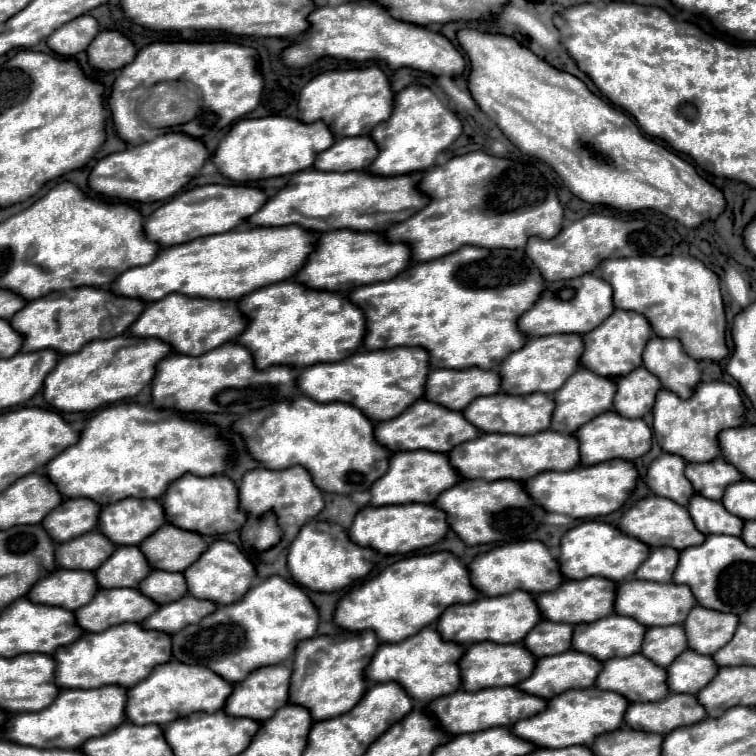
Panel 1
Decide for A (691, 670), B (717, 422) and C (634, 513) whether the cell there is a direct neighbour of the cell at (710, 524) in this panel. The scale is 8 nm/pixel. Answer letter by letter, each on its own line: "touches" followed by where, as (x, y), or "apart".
A: apart
B: apart
C: touches (694, 522)

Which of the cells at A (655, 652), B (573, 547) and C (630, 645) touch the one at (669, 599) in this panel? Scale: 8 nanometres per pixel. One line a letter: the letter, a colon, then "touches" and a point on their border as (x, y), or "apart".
A: touches (664, 626)
B: touches (627, 579)
C: touches (631, 618)

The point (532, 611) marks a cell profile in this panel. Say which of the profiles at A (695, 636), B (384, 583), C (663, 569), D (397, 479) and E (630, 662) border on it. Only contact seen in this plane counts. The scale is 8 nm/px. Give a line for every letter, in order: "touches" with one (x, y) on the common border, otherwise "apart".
A: apart
B: touches (453, 605)
C: apart
D: apart
E: apart

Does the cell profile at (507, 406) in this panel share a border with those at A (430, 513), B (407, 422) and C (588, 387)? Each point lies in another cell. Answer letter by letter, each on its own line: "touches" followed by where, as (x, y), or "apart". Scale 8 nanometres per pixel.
A: apart
B: touches (471, 422)
C: touches (553, 411)

